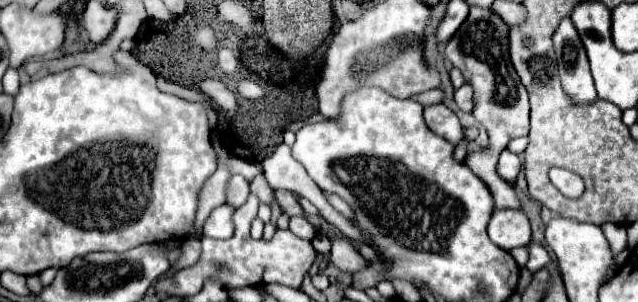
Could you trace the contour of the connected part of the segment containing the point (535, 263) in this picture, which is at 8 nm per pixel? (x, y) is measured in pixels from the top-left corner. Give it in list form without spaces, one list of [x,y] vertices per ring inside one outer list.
[[[529,241],[529,243],[525,245],[525,247],[529,249],[529,261],[525,263],[525,269],[527,269],[527,271],[535,273],[535,271],[543,269],[543,265],[547,265],[547,263],[551,261],[549,253],[545,251],[545,247],[543,247],[541,243],[535,243],[535,241]]]

